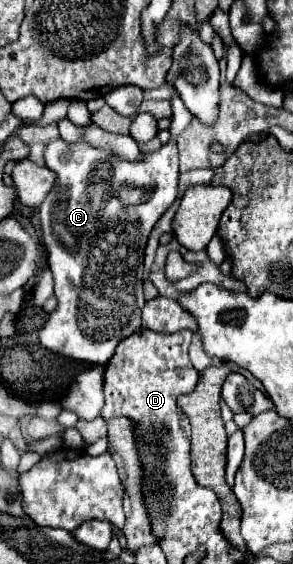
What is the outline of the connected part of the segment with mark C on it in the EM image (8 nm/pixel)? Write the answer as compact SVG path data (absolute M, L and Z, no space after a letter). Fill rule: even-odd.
M178 95L172 99L172 125L170 125L170 133L174 135L174 143L166 143L160 151L156 153L144 153L144 159L134 163L134 161L122 161L122 159L112 159L110 153L106 151L100 151L100 149L94 149L90 147L86 141L76 141L76 143L66 143L64 139L56 139L52 141L50 145L46 145L46 153L44 153L44 159L46 159L46 167L52 169L58 179L56 179L56 185L54 189L50 191L50 195L44 199L42 207L40 207L40 221L42 221L42 237L44 237L44 245L48 249L48 265L50 265L50 271L54 275L54 295L58 297L58 307L56 311L50 315L50 319L46 321L46 325L40 329L40 343L50 349L50 351L56 351L60 355L66 355L66 357L72 357L72 359L78 359L78 361L88 361L88 363L108 363L110 357L114 355L114 349L118 347L118 343L126 337L130 337L132 333L140 331L140 313L142 313L142 305L146 303L144 301L144 295L142 295L142 261L144 261L144 247L146 247L146 239L152 231L152 227L156 225L156 221L162 217L162 213L174 203L176 199L176 193L178 193L178 149L176 149L176 135L180 131L184 131L184 127L188 127L192 121L192 113L184 107L184 103ZM122 187L128 187L132 191L138 191L138 199L134 199L132 203L126 203L122 197L120 197L120 189Z

